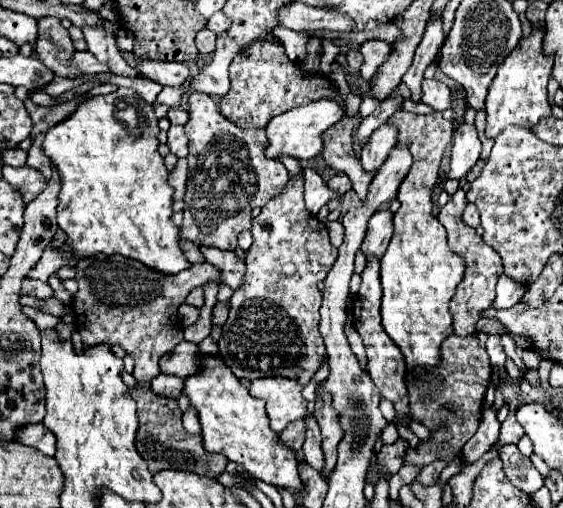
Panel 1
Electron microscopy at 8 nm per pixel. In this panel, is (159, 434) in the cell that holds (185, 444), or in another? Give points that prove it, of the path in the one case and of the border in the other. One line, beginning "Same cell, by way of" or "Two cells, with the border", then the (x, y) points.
Same cell, by way of (172, 441)

